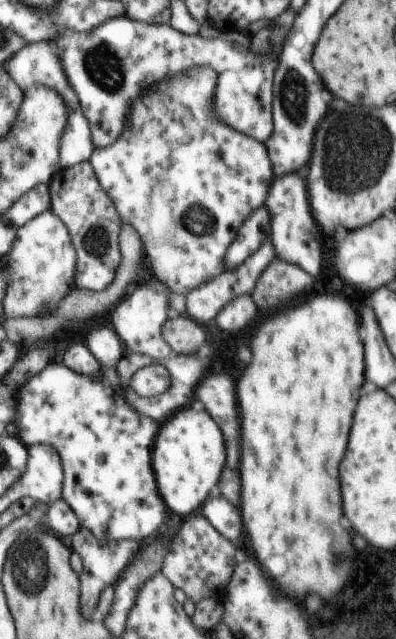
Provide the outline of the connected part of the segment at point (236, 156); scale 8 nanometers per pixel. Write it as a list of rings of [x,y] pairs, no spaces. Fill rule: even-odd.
[[[203,67],[190,68],[184,73],[170,78],[170,83],[166,83],[164,80],[155,84],[133,103],[129,113],[130,119],[127,119],[127,124],[120,137],[112,145],[103,149],[95,149],[89,159],[100,185],[110,194],[122,223],[130,224],[140,234],[145,257],[150,260],[154,277],[165,283],[171,291],[178,293],[178,295],[187,296],[193,289],[218,277],[225,271],[225,255],[229,245],[234,241],[239,227],[243,225],[246,218],[265,203],[272,185],[272,177],[275,177],[268,150],[263,143],[232,129],[229,125],[224,125],[214,117],[212,93],[214,93],[216,82],[217,73],[212,68]]]

